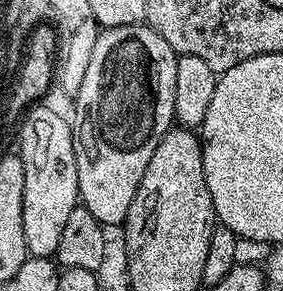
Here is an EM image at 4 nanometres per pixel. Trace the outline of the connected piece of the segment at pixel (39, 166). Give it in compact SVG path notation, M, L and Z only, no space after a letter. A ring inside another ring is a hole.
M35 106L21 120L20 138L16 143L17 154L32 157L32 161L22 161L24 167L32 167L32 177L24 177L24 245L27 256L49 259L60 245L60 236L72 209L80 205L78 198L78 174L76 173L75 132L66 124L62 115L57 115L50 107ZM22 139L30 139L26 145Z

